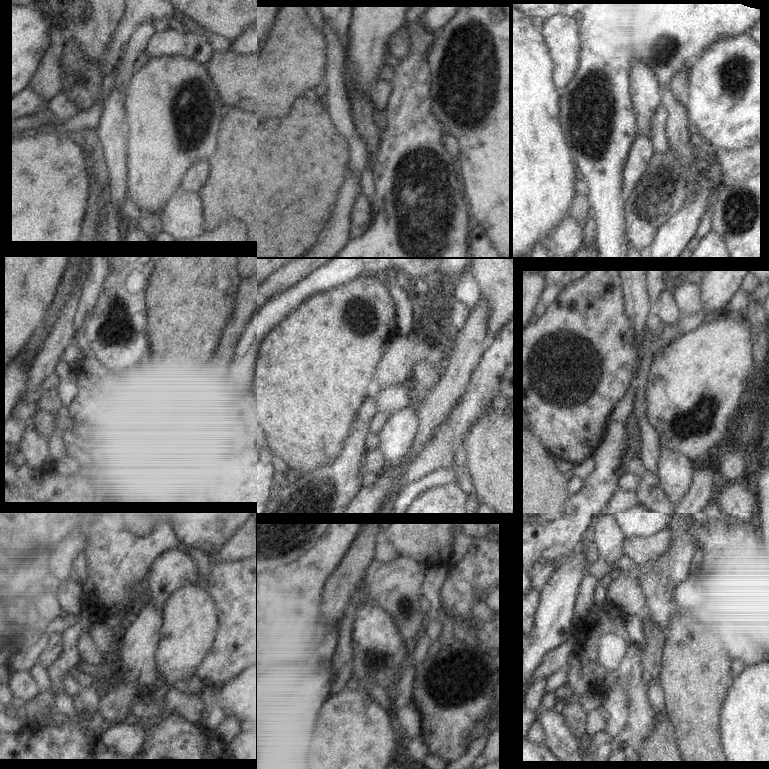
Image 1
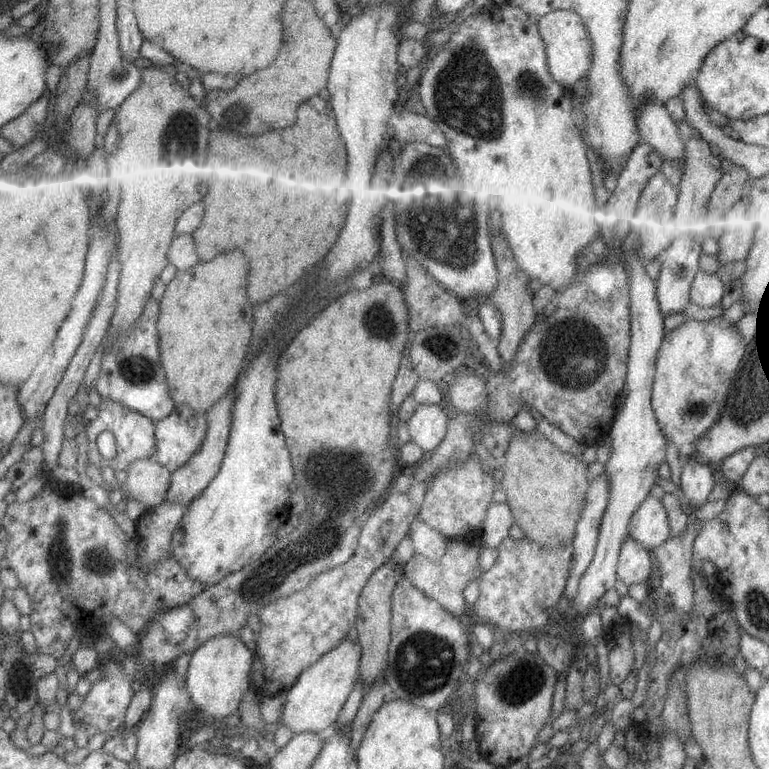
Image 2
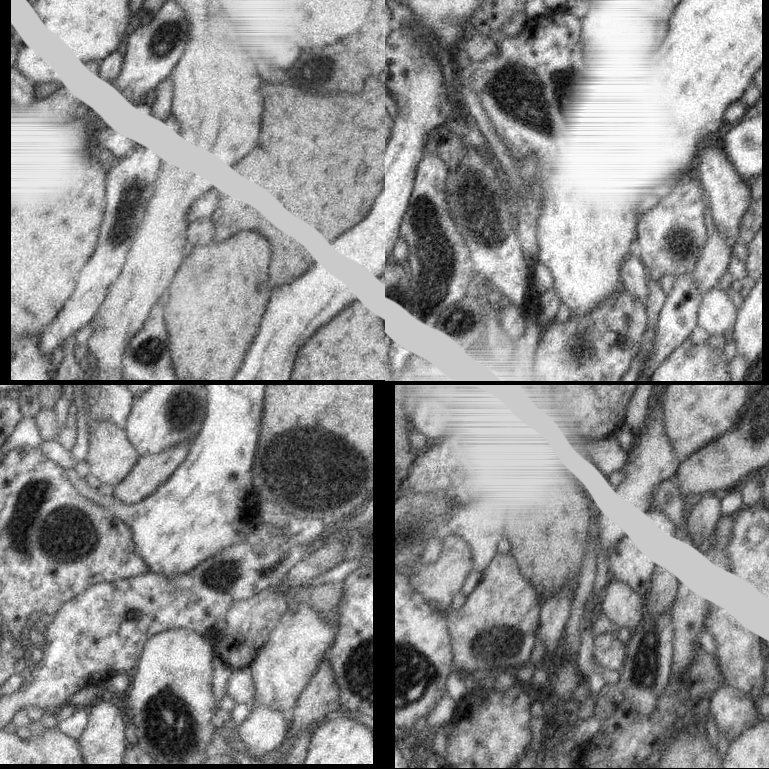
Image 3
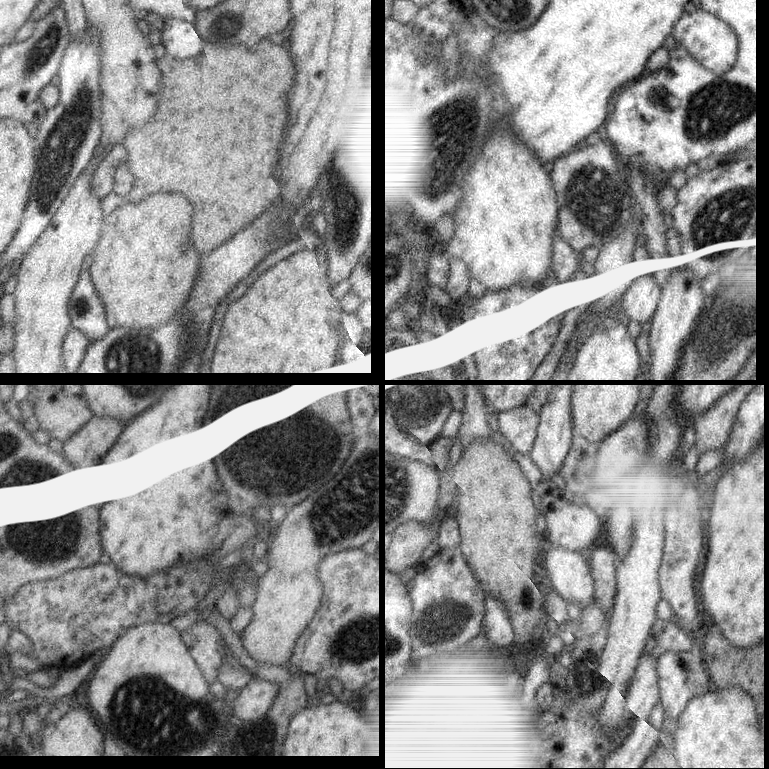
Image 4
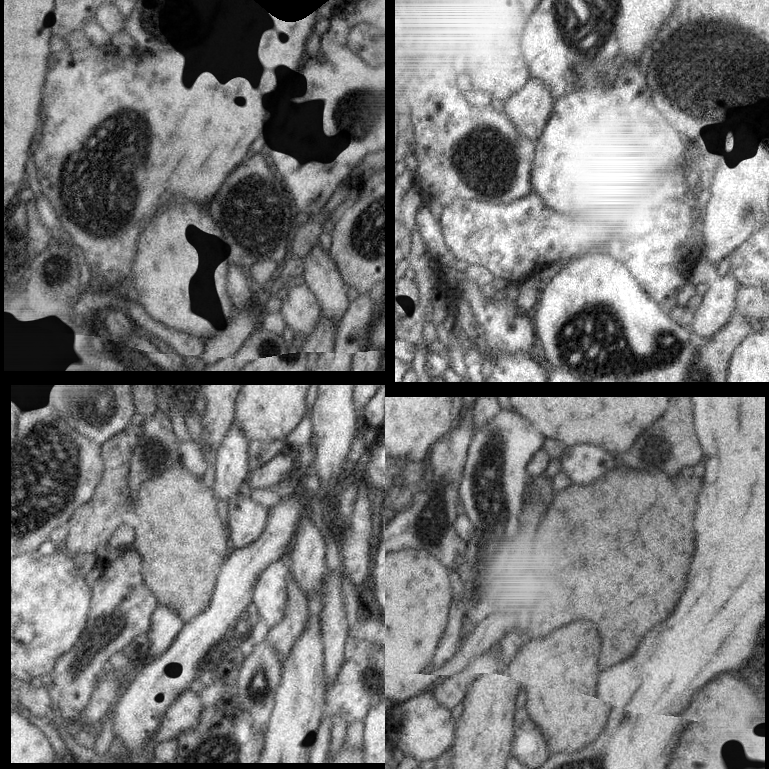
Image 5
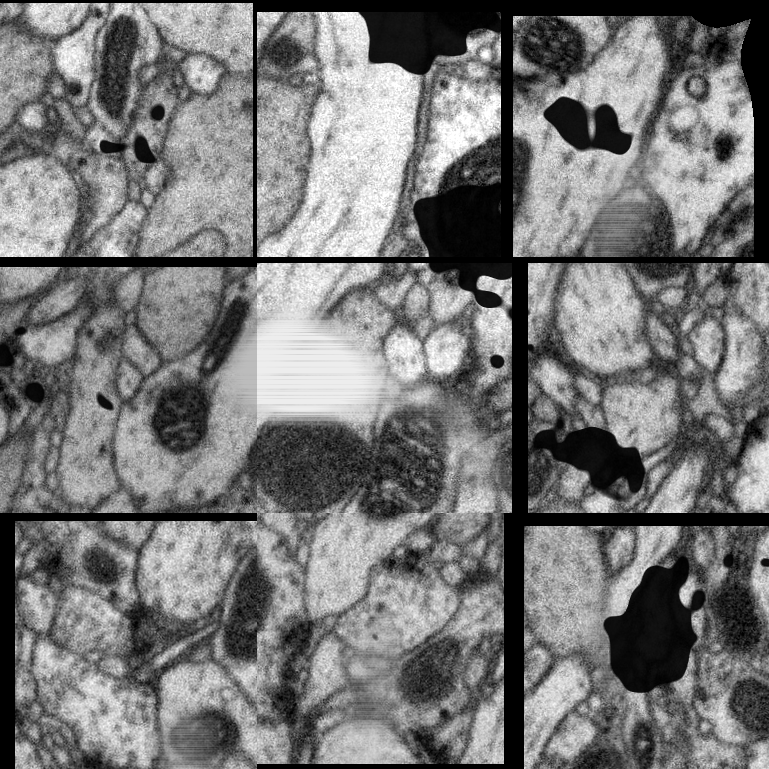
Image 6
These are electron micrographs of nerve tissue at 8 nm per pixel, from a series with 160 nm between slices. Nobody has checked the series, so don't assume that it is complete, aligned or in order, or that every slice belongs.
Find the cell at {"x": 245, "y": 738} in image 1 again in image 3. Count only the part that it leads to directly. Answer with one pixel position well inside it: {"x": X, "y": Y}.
{"x": 266, "y": 727}

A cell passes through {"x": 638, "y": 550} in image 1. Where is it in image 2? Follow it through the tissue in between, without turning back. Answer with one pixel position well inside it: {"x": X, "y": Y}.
{"x": 739, "y": 542}

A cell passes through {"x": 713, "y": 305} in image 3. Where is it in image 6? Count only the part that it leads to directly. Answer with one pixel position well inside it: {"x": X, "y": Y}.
{"x": 707, "y": 338}

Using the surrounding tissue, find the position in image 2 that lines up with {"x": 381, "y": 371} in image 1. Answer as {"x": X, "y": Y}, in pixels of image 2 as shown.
{"x": 401, "y": 378}

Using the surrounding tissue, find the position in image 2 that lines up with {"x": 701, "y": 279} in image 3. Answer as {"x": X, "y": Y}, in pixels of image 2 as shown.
{"x": 688, "y": 269}

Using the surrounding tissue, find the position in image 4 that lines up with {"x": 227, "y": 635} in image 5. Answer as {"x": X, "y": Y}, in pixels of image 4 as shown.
{"x": 552, "y": 653}

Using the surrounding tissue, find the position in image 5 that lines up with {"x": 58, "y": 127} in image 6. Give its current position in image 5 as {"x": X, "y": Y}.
{"x": 432, "y": 519}

